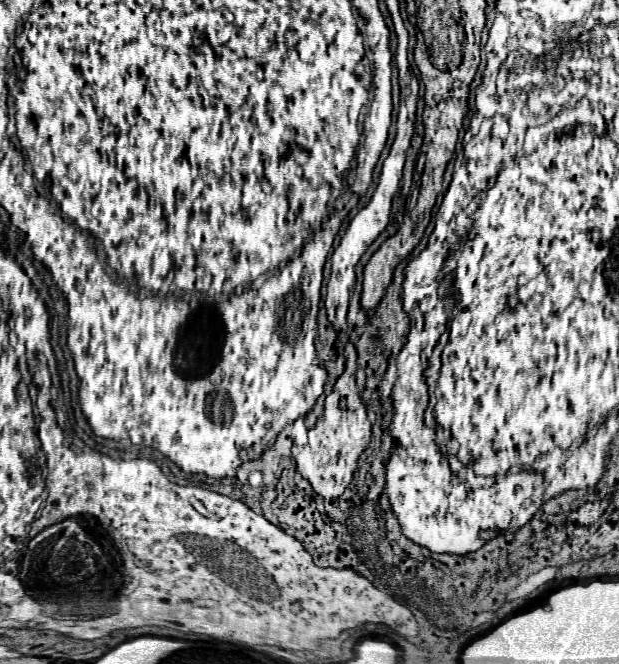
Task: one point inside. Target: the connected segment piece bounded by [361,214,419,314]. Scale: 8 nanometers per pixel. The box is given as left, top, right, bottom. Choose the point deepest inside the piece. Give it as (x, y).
(377, 274)

